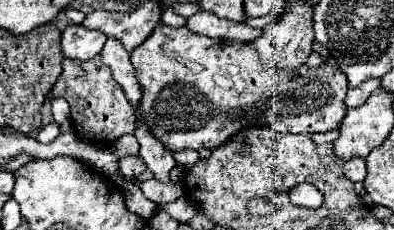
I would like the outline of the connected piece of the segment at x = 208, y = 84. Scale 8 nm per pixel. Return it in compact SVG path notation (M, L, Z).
M161 24L155 32L133 50L131 64L135 78L141 86L139 114L149 132L171 152L203 146L215 148L243 126L271 126L277 132L327 132L339 128L347 114L345 96L349 90L347 76L333 64L321 64L317 68L301 66L295 76L279 78L279 70L263 70L249 42L229 42L221 38L209 38L193 34L189 28L171 28Z

